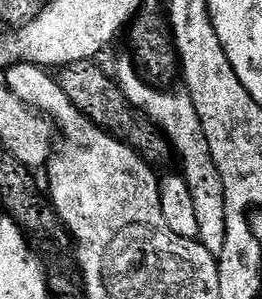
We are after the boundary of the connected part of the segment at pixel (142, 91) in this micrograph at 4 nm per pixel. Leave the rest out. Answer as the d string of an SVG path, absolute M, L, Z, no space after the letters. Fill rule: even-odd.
M126 64L116 73L116 81L122 87L122 92L126 99L134 105L135 110L141 112L161 133L167 143L178 153L178 158L182 161L181 177L186 179L188 188L194 197L194 207L198 217L199 227L210 230L225 231L228 225L228 207L226 198L222 195L222 185L220 178L214 168L214 162L210 159L210 150L206 147L206 139L202 137L202 125L196 116L196 110L190 99L190 95L185 92L173 94L170 88L159 88L157 85L145 82L139 76L133 65Z

